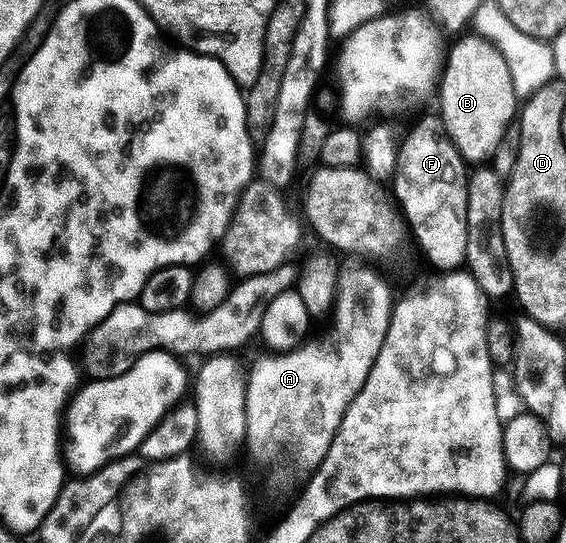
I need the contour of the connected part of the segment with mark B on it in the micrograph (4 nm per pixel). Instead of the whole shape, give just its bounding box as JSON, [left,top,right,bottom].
[439,36,519,164]

